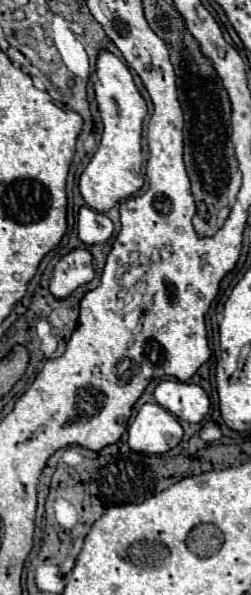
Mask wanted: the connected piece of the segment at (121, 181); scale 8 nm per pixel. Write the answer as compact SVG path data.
M101 51L97 59L97 69L95 69L97 81L95 81L95 97L99 105L99 113L103 119L103 137L101 143L81 173L79 179L79 189L85 199L85 203L95 209L95 211L109 211L115 203L121 199L133 195L143 187L143 151L141 151L141 129L143 129L143 119L147 115L147 105L145 99L141 97L139 89L133 83L131 71L127 65L115 57L109 51Z

